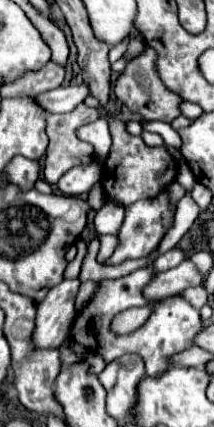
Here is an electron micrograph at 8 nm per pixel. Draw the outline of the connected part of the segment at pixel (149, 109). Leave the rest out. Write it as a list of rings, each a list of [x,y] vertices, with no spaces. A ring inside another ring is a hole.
[[[146,48],[146,52],[142,56],[128,62],[126,70],[118,76],[118,80],[114,84],[114,94],[122,104],[126,104],[130,108],[130,112],[138,114],[142,120],[162,120],[162,122],[170,124],[176,116],[180,116],[182,98],[178,94],[170,92],[168,88],[164,88],[164,84],[160,82],[160,78],[154,72],[154,58],[156,58],[154,50]]]

